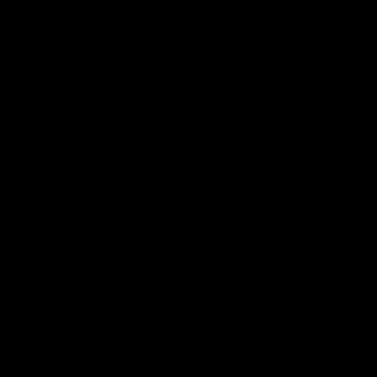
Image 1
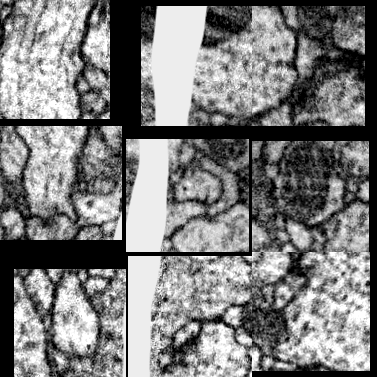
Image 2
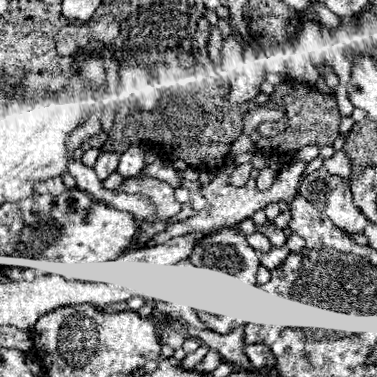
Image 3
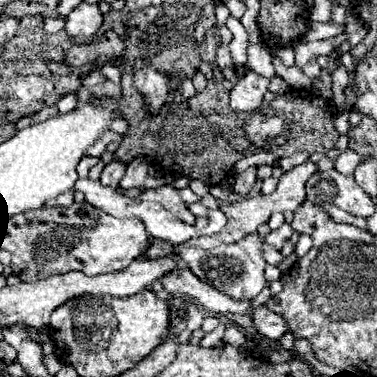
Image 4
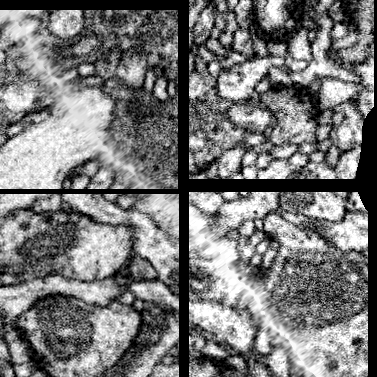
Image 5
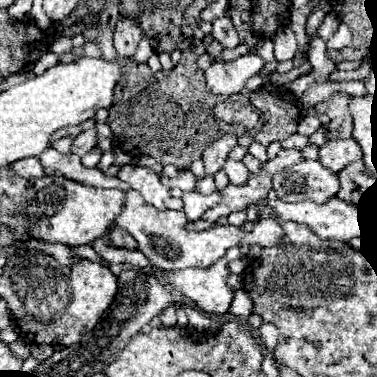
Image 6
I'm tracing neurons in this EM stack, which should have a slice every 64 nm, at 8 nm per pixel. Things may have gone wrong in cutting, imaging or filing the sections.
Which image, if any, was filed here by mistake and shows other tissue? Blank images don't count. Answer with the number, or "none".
2

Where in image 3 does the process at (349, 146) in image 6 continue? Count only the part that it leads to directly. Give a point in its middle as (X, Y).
(366, 192)

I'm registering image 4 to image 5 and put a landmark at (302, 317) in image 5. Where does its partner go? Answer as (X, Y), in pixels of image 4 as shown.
(339, 307)

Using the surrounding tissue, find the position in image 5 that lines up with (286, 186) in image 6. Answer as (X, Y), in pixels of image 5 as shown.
(296, 198)

